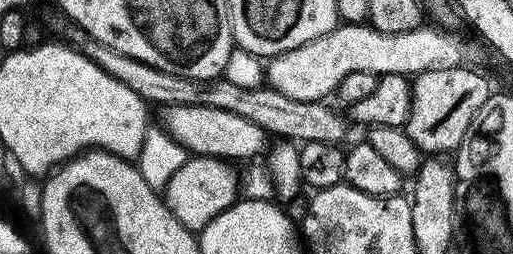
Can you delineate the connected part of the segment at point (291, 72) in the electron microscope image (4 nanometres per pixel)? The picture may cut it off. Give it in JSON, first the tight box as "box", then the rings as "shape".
{"box":[267,22,466,102],"shape":[[[364,22],[359,24],[338,23],[327,34],[307,42],[303,46],[295,46],[295,50],[287,50],[283,54],[272,57],[267,64],[267,84],[279,94],[287,98],[295,98],[299,102],[324,101],[325,96],[332,97],[336,93],[339,82],[347,78],[347,74],[355,74],[355,70],[367,70],[367,74],[375,74],[377,77],[385,75],[403,75],[412,78],[418,72],[427,70],[439,70],[440,68],[460,68],[466,63],[465,44],[457,36],[452,36],[452,31],[442,30],[440,27],[422,26],[404,32],[403,34],[383,34],[375,30],[373,25]]]}

